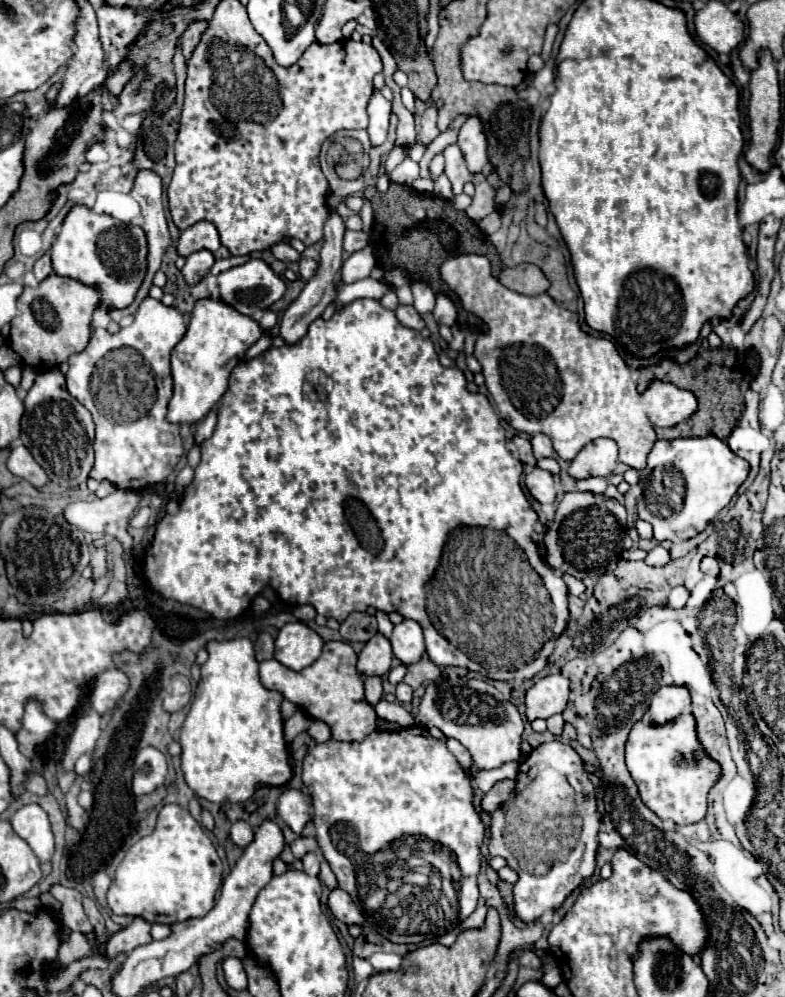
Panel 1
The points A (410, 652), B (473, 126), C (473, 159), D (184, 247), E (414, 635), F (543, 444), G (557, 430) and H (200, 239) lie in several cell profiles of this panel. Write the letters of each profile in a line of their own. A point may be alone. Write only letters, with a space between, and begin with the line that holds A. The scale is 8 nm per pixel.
A E
B C
D H
F
G

